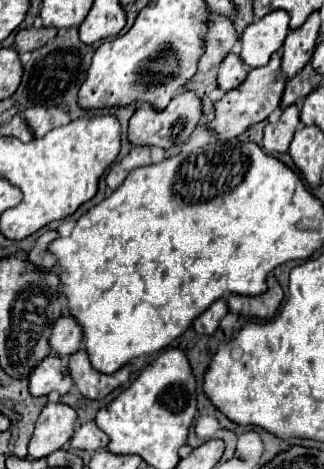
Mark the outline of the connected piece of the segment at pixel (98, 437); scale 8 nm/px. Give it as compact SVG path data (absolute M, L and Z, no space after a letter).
M93 421L79 425L71 439L71 447L85 449L85 451L105 449L107 445L109 445L109 437L105 437L105 433L101 433L101 429Z

